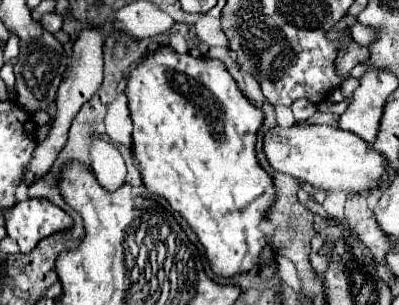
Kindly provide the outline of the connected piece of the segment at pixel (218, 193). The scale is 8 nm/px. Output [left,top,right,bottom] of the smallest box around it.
[127,46,275,278]

